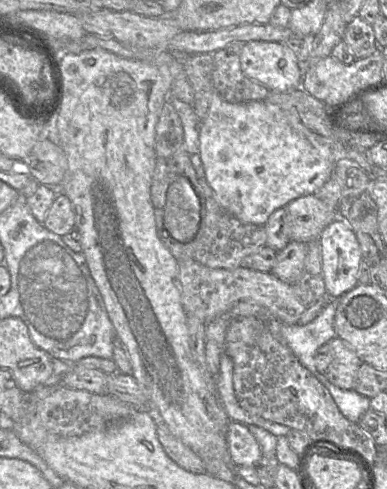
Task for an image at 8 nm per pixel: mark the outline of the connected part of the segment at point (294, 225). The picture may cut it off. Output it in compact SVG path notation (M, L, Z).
M315 194L296 198L285 209L286 234L290 241L310 243L337 218L337 208L329 207Z

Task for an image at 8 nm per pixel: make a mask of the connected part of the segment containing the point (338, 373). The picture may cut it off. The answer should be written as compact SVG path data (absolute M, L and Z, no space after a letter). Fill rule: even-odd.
M335 337L329 343L333 348L333 360L325 376L340 389L354 390L356 375L362 361L356 352L342 339Z

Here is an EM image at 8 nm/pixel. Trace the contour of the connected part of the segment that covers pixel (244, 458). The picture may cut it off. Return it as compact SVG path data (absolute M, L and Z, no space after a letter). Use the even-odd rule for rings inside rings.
M230 421L226 440L236 466L254 466L263 456L258 440L246 424Z

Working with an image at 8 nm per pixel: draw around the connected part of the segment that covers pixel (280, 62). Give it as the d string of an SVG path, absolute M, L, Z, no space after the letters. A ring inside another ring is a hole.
M249 41L240 54L243 73L270 91L286 92L301 87L303 65L279 42Z

